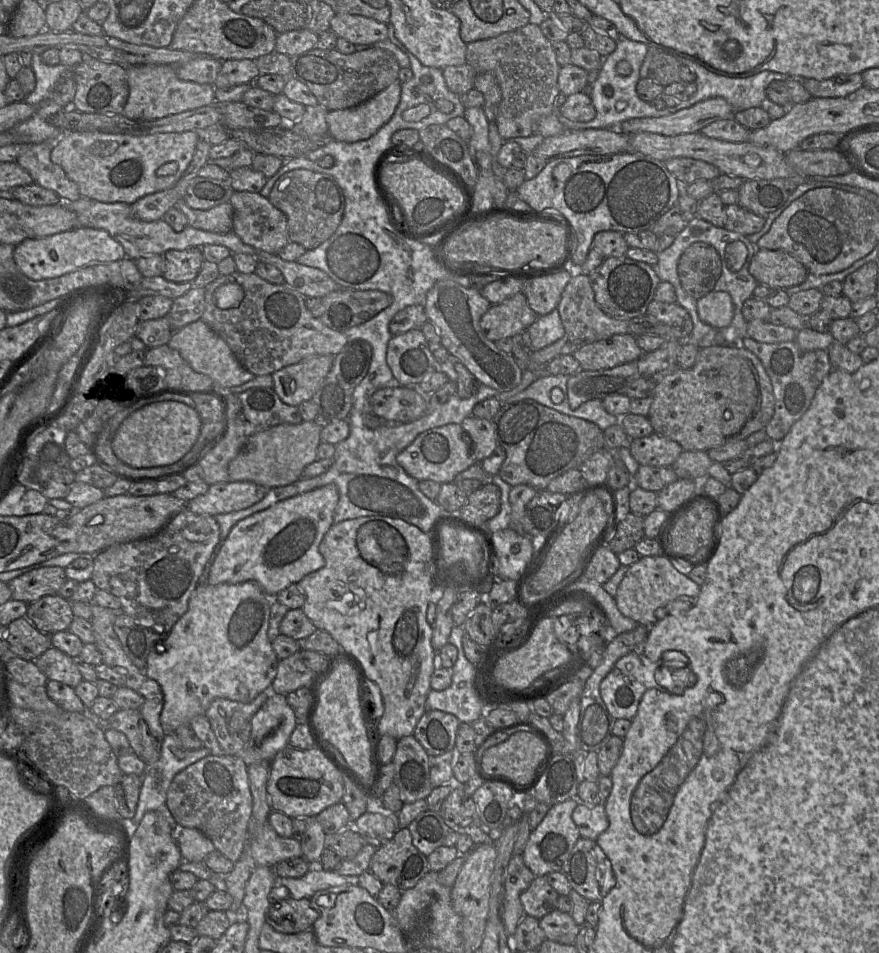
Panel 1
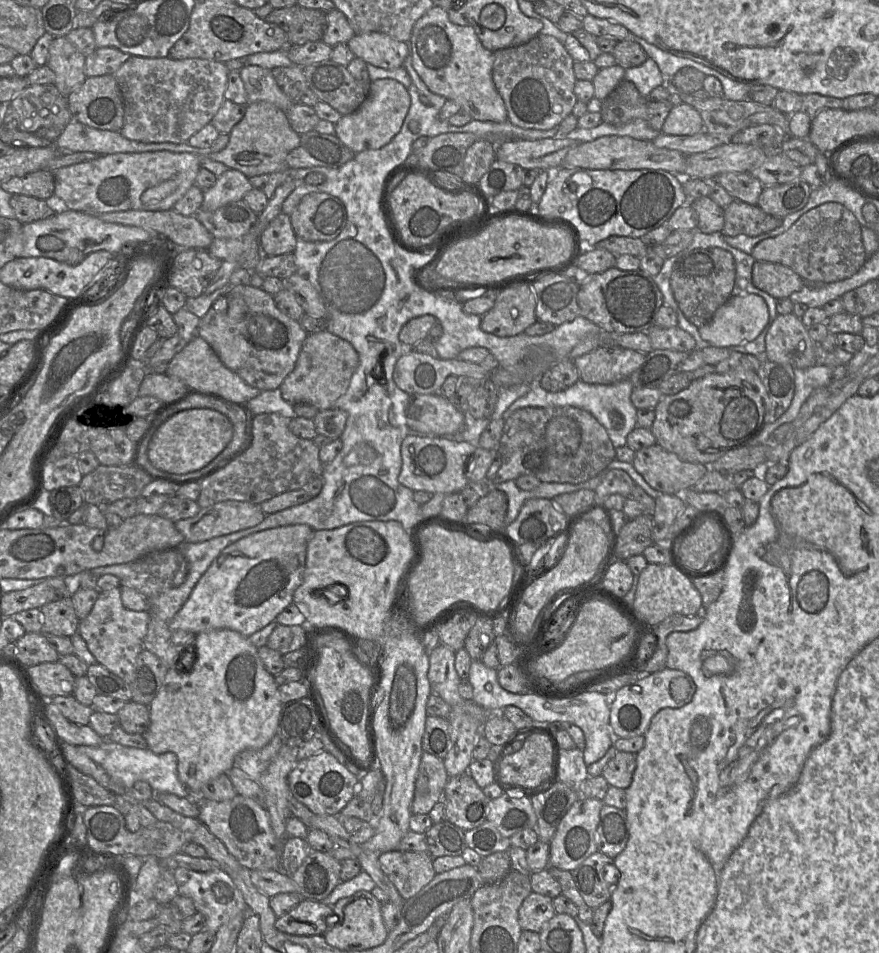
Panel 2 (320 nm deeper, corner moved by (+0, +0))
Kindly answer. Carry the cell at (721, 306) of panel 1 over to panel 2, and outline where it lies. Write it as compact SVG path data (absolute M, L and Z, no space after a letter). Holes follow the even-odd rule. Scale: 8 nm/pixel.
M755 294L731 296L714 314L713 318L699 329L701 338L714 347L731 347L753 341L763 330L769 318L767 304Z

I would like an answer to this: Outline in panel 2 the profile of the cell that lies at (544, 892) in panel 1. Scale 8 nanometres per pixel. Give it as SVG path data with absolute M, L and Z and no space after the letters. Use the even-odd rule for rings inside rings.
M532 891L523 900L518 911L521 929L540 933L556 914L552 901L552 898Z

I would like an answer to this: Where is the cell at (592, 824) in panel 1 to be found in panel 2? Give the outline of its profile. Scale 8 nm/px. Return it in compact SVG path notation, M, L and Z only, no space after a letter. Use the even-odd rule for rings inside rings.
M603 804L596 832L598 851L614 859L627 845L629 822L625 809Z

